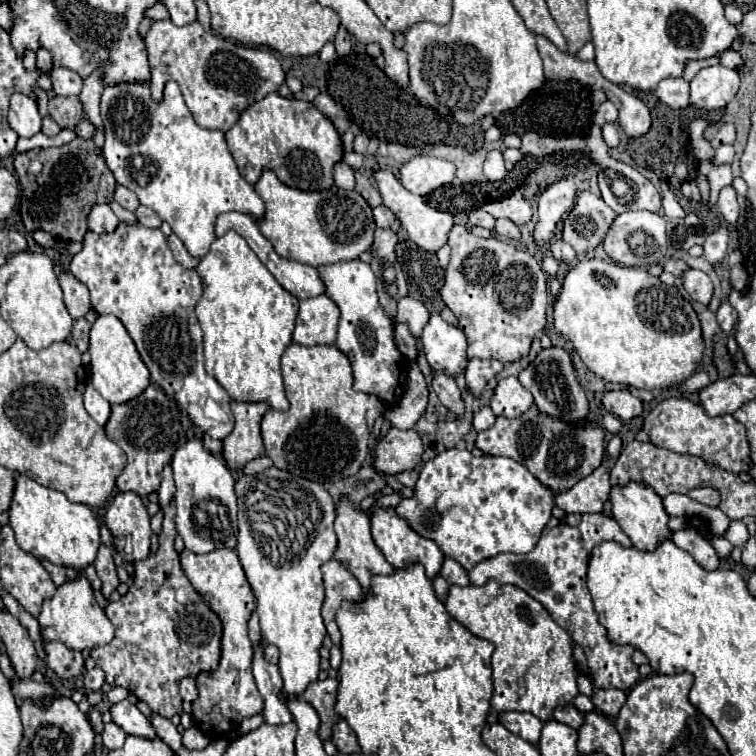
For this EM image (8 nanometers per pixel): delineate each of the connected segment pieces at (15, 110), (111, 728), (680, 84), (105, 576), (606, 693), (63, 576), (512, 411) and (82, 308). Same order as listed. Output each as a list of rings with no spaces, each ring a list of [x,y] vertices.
[[[14,94],[10,98],[8,122],[10,122],[10,128],[22,138],[32,138],[42,128],[42,118],[38,114],[36,102],[24,94]]]
[[[108,722],[104,724],[104,732],[102,732],[102,742],[108,750],[114,750],[114,748],[122,748],[124,746],[124,738],[126,738],[126,732],[122,728],[118,728],[114,722]]]
[[[666,78],[654,90],[660,102],[668,104],[670,108],[686,108],[688,102],[688,82],[682,78]]]
[[[100,546],[98,556],[94,560],[94,568],[96,568],[98,578],[102,580],[102,594],[108,598],[118,588],[120,580],[118,580],[118,574],[116,574],[116,566],[114,566],[112,554],[110,554],[110,550],[106,546]]]
[[[592,684],[592,688],[594,688],[594,694],[592,694],[592,704],[594,704],[594,708],[596,708],[596,710],[602,710],[606,716],[616,716],[616,714],[618,714],[618,708],[626,702],[626,692],[616,690],[616,688],[604,690],[604,688],[596,688],[594,684]]]
[[[42,560],[42,566],[50,572],[52,582],[54,582],[56,586],[60,586],[60,584],[64,584],[64,582],[68,582],[68,580],[74,580],[74,578],[78,576],[78,570],[68,568],[68,566],[58,566],[58,564],[52,564],[52,562],[48,562],[48,560]]]
[[[516,376],[502,378],[496,384],[494,394],[490,398],[492,412],[496,416],[506,416],[506,418],[522,416],[522,412],[526,412],[532,404],[534,404],[532,394],[518,382]]]
[[[60,272],[58,276],[62,292],[64,292],[64,304],[68,314],[72,316],[72,320],[84,318],[84,314],[90,310],[90,296],[88,296],[88,288],[78,282],[72,274],[68,272]]]

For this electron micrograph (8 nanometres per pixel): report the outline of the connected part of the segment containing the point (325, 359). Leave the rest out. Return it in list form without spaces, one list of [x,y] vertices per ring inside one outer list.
[[[290,344],[282,354],[282,376],[290,408],[286,412],[270,408],[262,418],[262,438],[266,454],[274,466],[294,476],[302,476],[320,484],[332,484],[358,472],[368,456],[368,442],[374,420],[382,414],[382,402],[366,392],[354,390],[354,374],[350,360],[336,346],[302,346]]]

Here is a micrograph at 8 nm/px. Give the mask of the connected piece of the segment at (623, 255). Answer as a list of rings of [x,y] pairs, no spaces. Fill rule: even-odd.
[[[626,210],[618,214],[604,236],[602,242],[606,254],[624,266],[638,266],[638,268],[648,268],[652,264],[658,264],[664,260],[666,250],[668,250],[668,236],[666,236],[666,220],[660,214],[648,212],[648,210]]]

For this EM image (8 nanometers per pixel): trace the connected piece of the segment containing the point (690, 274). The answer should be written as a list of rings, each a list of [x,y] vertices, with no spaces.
[[[690,268],[690,270],[684,272],[682,280],[684,280],[684,288],[686,288],[686,292],[690,294],[692,300],[698,300],[704,306],[710,304],[710,298],[712,298],[712,282],[710,282],[710,278],[704,272]]]

